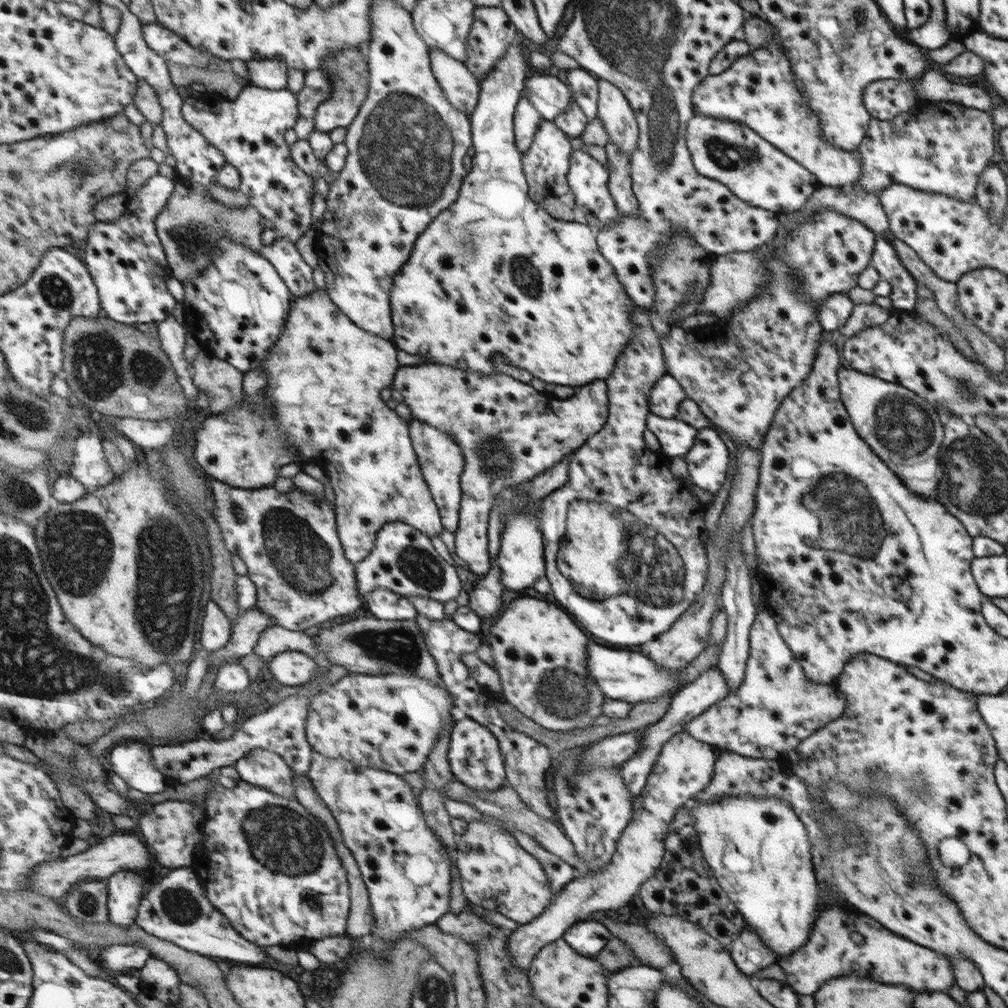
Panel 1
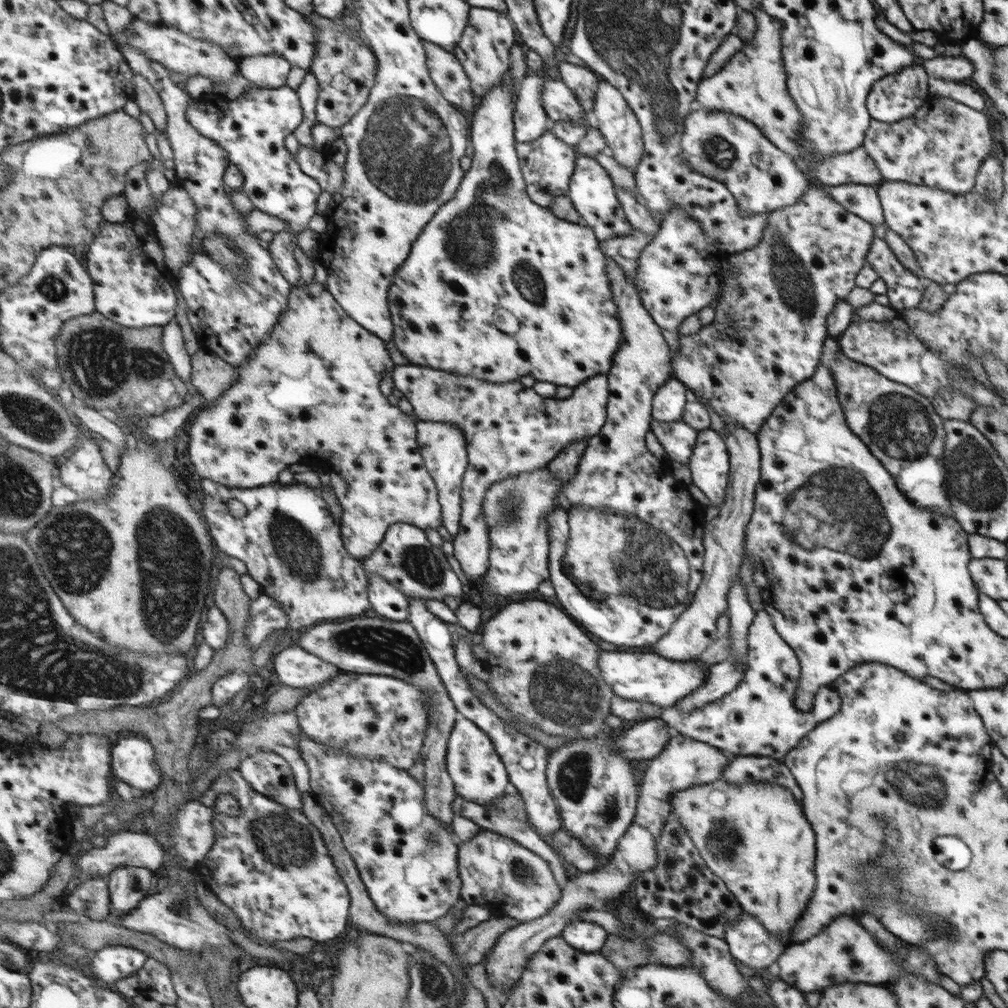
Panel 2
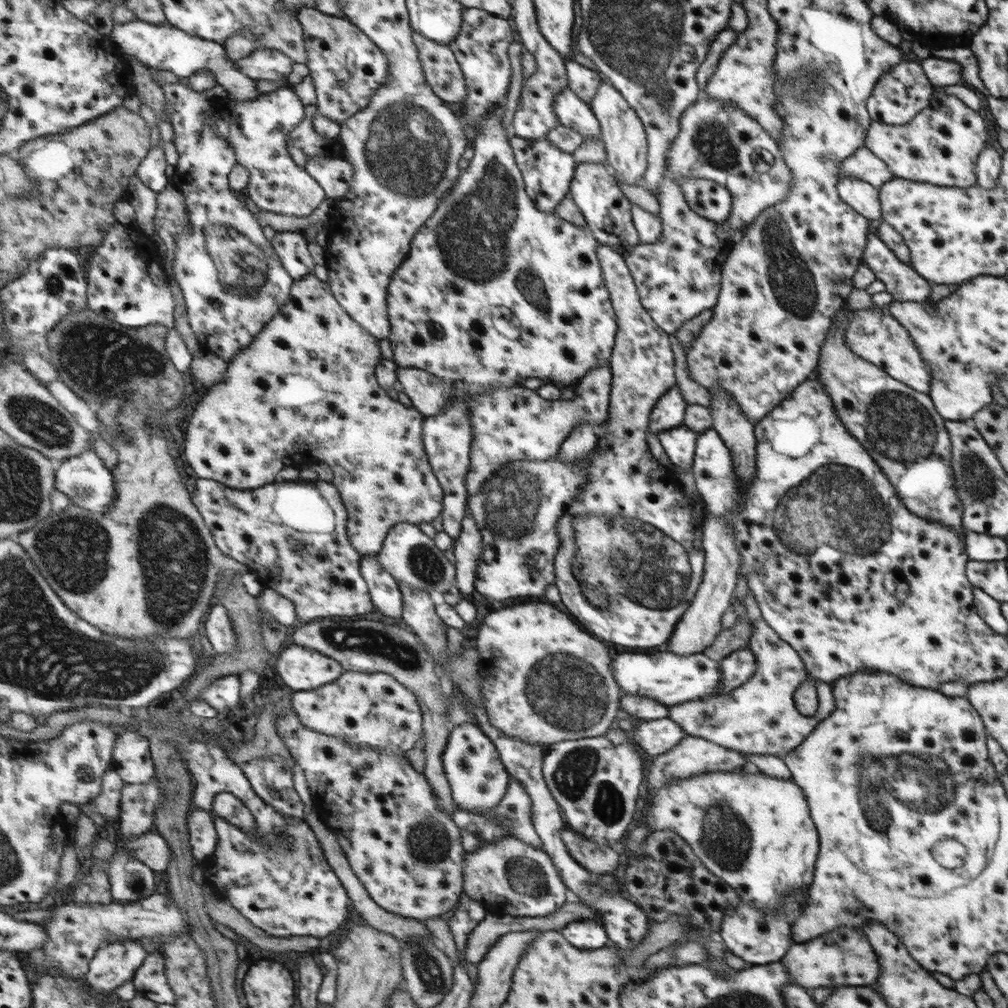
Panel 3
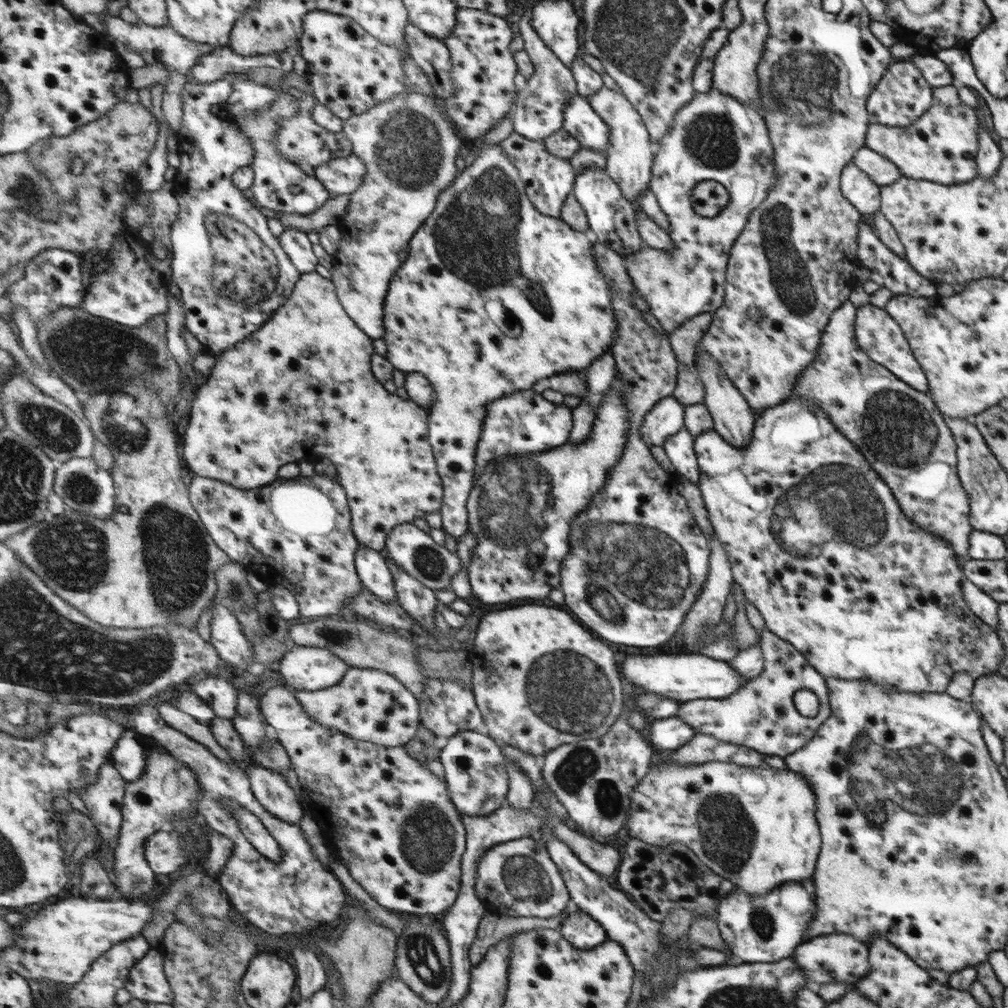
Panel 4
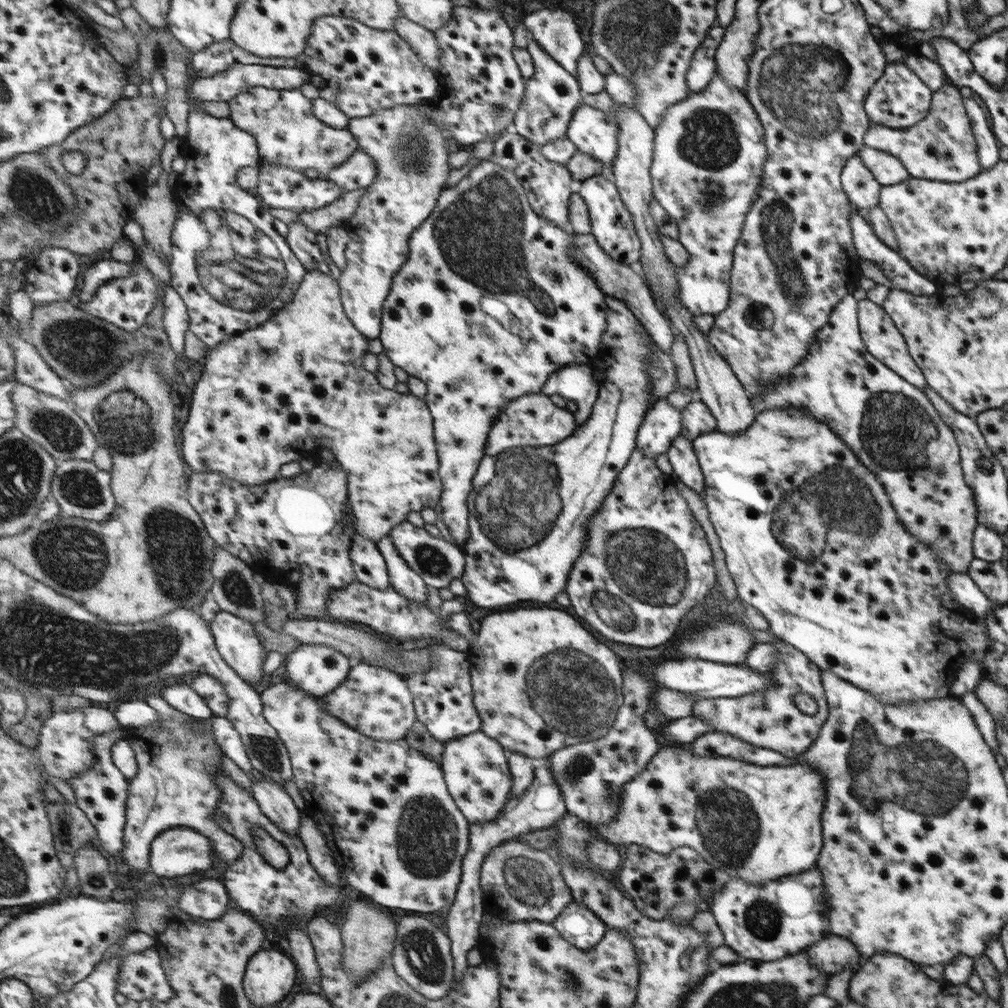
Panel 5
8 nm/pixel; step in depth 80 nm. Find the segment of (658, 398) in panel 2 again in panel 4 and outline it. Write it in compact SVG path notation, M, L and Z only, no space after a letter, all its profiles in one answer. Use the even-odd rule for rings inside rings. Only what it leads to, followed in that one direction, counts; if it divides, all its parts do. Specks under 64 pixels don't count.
M666 397L659 400L643 418L642 440L649 447L664 444L669 436L676 435L684 427L684 406L676 398Z

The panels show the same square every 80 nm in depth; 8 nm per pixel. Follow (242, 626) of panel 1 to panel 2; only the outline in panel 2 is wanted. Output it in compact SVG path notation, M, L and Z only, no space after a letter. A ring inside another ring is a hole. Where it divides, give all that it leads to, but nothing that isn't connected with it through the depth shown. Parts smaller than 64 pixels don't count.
M262 593L252 601L250 625L246 635L254 650L259 648L259 642L265 640L274 630L286 629L290 626L288 614L281 603Z

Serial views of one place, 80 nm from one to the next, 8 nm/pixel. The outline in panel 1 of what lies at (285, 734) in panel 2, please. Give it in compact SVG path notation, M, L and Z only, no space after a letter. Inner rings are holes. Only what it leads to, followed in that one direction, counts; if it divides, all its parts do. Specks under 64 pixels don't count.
M316 692L309 697L288 697L268 710L247 718L230 739L224 741L209 741L194 737L183 745L157 745L152 747L155 764L170 782L185 784L191 780L199 780L201 776L222 766L234 767L248 752L256 748L265 748L280 754L289 766L298 774L308 774L312 763L312 746L307 736L307 717L311 699L325 692Z

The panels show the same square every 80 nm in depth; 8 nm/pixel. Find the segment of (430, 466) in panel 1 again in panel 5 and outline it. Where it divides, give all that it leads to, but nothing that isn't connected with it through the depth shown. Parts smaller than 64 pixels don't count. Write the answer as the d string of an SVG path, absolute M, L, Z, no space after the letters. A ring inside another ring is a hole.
M491 157L481 161L481 164L473 167L469 174L463 177L455 186L445 188L436 210L432 211L429 218L412 234L410 243L410 257L402 270L395 276L392 291L384 304L382 333L380 339L384 344L384 352L401 367L409 376L415 376L428 383L427 404L433 414L433 426L435 426L436 442L440 456L440 476L444 483L444 491L440 500L443 522L447 526L452 539L462 546L468 543L470 533L470 506L469 498L474 489L474 478L478 474L480 462L486 455L489 433L493 429L493 423L501 415L501 411L507 407L509 401L521 399L529 394L541 393L547 376L561 366L555 364L585 364L589 356L593 356L600 346L600 338L607 330L607 304L604 303L605 292L592 279L587 268L583 268L570 254L574 247L572 244L572 232L565 232L563 228L557 228L552 221L537 213L529 201L528 192L519 177L512 171L495 164ZM485 296L495 296L507 306L511 306L511 312L519 318L521 330L517 334L509 332L497 318L483 312L481 300Z

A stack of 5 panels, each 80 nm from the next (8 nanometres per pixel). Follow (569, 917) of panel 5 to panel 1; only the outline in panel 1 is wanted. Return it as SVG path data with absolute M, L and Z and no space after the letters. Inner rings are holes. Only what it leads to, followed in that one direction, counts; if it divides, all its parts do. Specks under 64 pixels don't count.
M584 920L572 924L561 935L561 939L567 942L569 948L581 956L591 958L603 951L605 944L612 938L613 936L609 929L595 920Z

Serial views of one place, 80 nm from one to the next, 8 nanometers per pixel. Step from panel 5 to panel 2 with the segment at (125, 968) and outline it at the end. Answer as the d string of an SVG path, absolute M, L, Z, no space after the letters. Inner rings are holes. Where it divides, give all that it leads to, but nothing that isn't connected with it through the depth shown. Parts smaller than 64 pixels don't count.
M148 958L146 965L140 968L135 975L138 977L140 994L163 1005L178 1003L172 971L163 961Z

